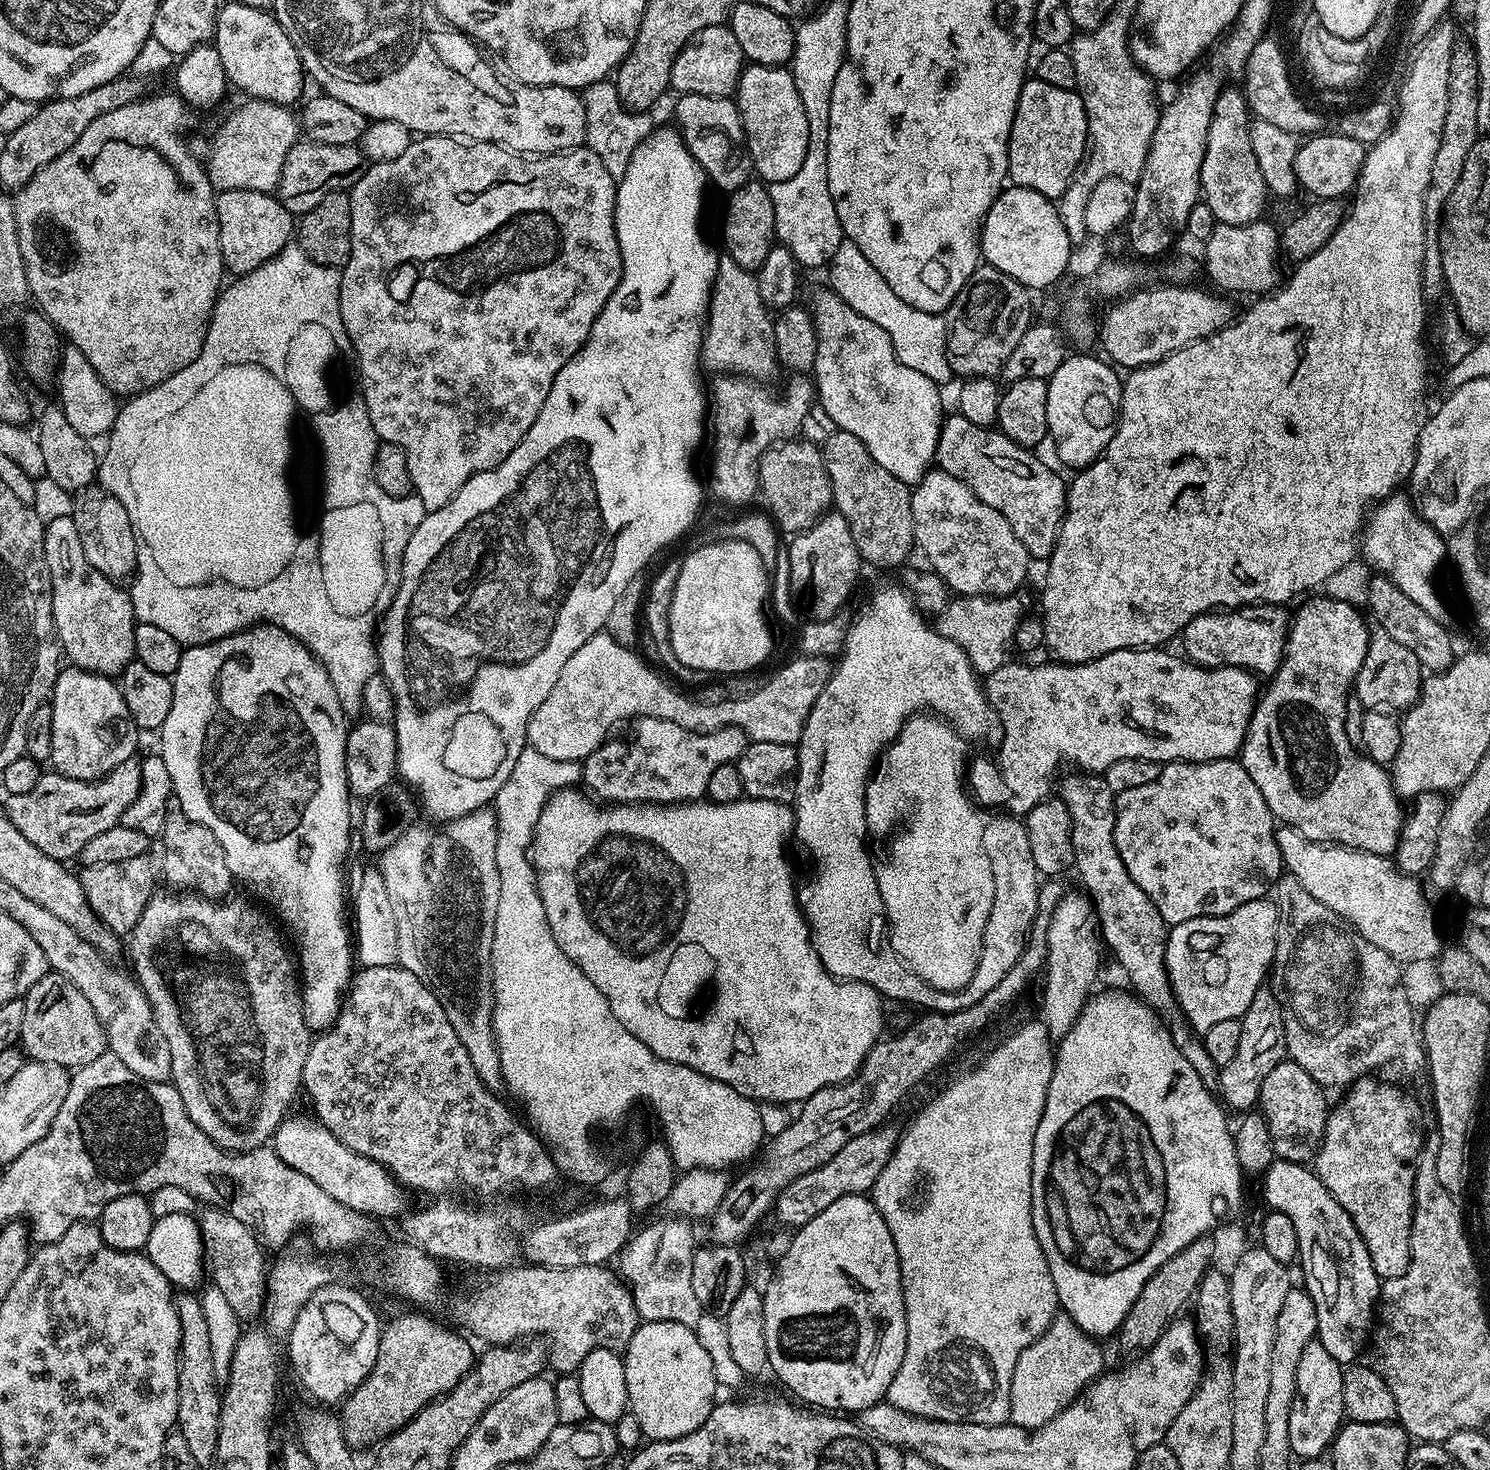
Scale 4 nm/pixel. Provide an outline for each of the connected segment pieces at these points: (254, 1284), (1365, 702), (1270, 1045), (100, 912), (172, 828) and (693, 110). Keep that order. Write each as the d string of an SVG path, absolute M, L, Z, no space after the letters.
M211 1206L203 1209L205 1212L198 1216L201 1233L204 1237L204 1255L206 1257L206 1268L210 1273L211 1283L226 1297L226 1302L230 1302L230 1310L242 1322L252 1322L263 1313L264 1297L268 1291L268 1268L266 1260L264 1264L265 1249L257 1240L256 1233L246 1222L240 1221L233 1214L223 1212L220 1208Z
M1376 630L1369 635L1366 658L1356 671L1354 700L1364 710L1383 710L1389 714L1403 714L1415 704L1422 687L1422 667L1418 658L1390 634Z
M1262 987L1258 994L1254 994L1254 1002L1250 1002L1240 1021L1242 1035L1238 1041L1238 1054L1230 1061L1230 1066L1219 1069L1218 1096L1229 1109L1232 1107L1239 1114L1247 1114L1260 1103L1260 1091L1266 1074L1270 1074L1270 1070L1274 1070L1274 1066L1278 1066L1278 1062L1286 1056L1282 1006L1271 987Z
M147 855L138 858L126 858L126 862L106 862L105 864L90 864L81 867L78 872L80 886L86 894L86 902L94 910L94 914L104 925L115 932L117 936L124 938L132 931L134 925L138 922L138 918L142 916L142 910L146 908L149 900L152 899L157 891L156 876L158 880L158 872L152 869L152 864L148 861Z
M169 810L164 816L164 826L162 829L162 837L164 836L164 872L162 868L162 876L169 880L171 887L176 890L187 890L192 894L199 894L209 898L224 898L229 895L228 892L234 885L234 877L230 866L226 866L226 854L222 850L222 846L218 846L218 838L214 838L214 834L210 834L210 830L206 830L206 826L202 826L198 822L194 822L185 812L179 810Z
M706 94L681 95L676 104L675 127L690 154L702 166L705 177L721 188L724 194L738 190L738 186L753 179L754 169L744 142L744 127L735 99Z

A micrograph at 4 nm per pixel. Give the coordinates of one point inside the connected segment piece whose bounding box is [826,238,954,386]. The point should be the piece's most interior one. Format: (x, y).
(920, 338)

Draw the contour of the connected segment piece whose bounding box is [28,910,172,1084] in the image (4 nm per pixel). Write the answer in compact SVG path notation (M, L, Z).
M50 910L41 914L40 920L36 920L36 928L28 933L30 938L34 938L34 942L38 942L42 954L46 954L49 969L74 982L74 986L82 990L86 1002L94 1006L94 1014L98 1014L98 1022L102 1022L106 1030L108 1051L122 1058L124 1065L129 1070L134 1070L138 1078L169 1083L172 1079L170 1046L162 1035L162 1030L158 1030L158 1024L154 1022L147 994L140 989L135 979L127 971L119 972L109 957L103 956L94 945L86 942L86 938L66 926L62 918L50 914Z

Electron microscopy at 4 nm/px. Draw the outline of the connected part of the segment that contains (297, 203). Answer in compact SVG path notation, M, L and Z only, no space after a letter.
M298 142L286 154L286 162L282 166L282 178L278 189L278 198L282 206L293 214L303 214L314 210L322 198L331 192L350 190L362 178L366 167L364 153L355 144L338 146L337 144L318 144L315 142Z

